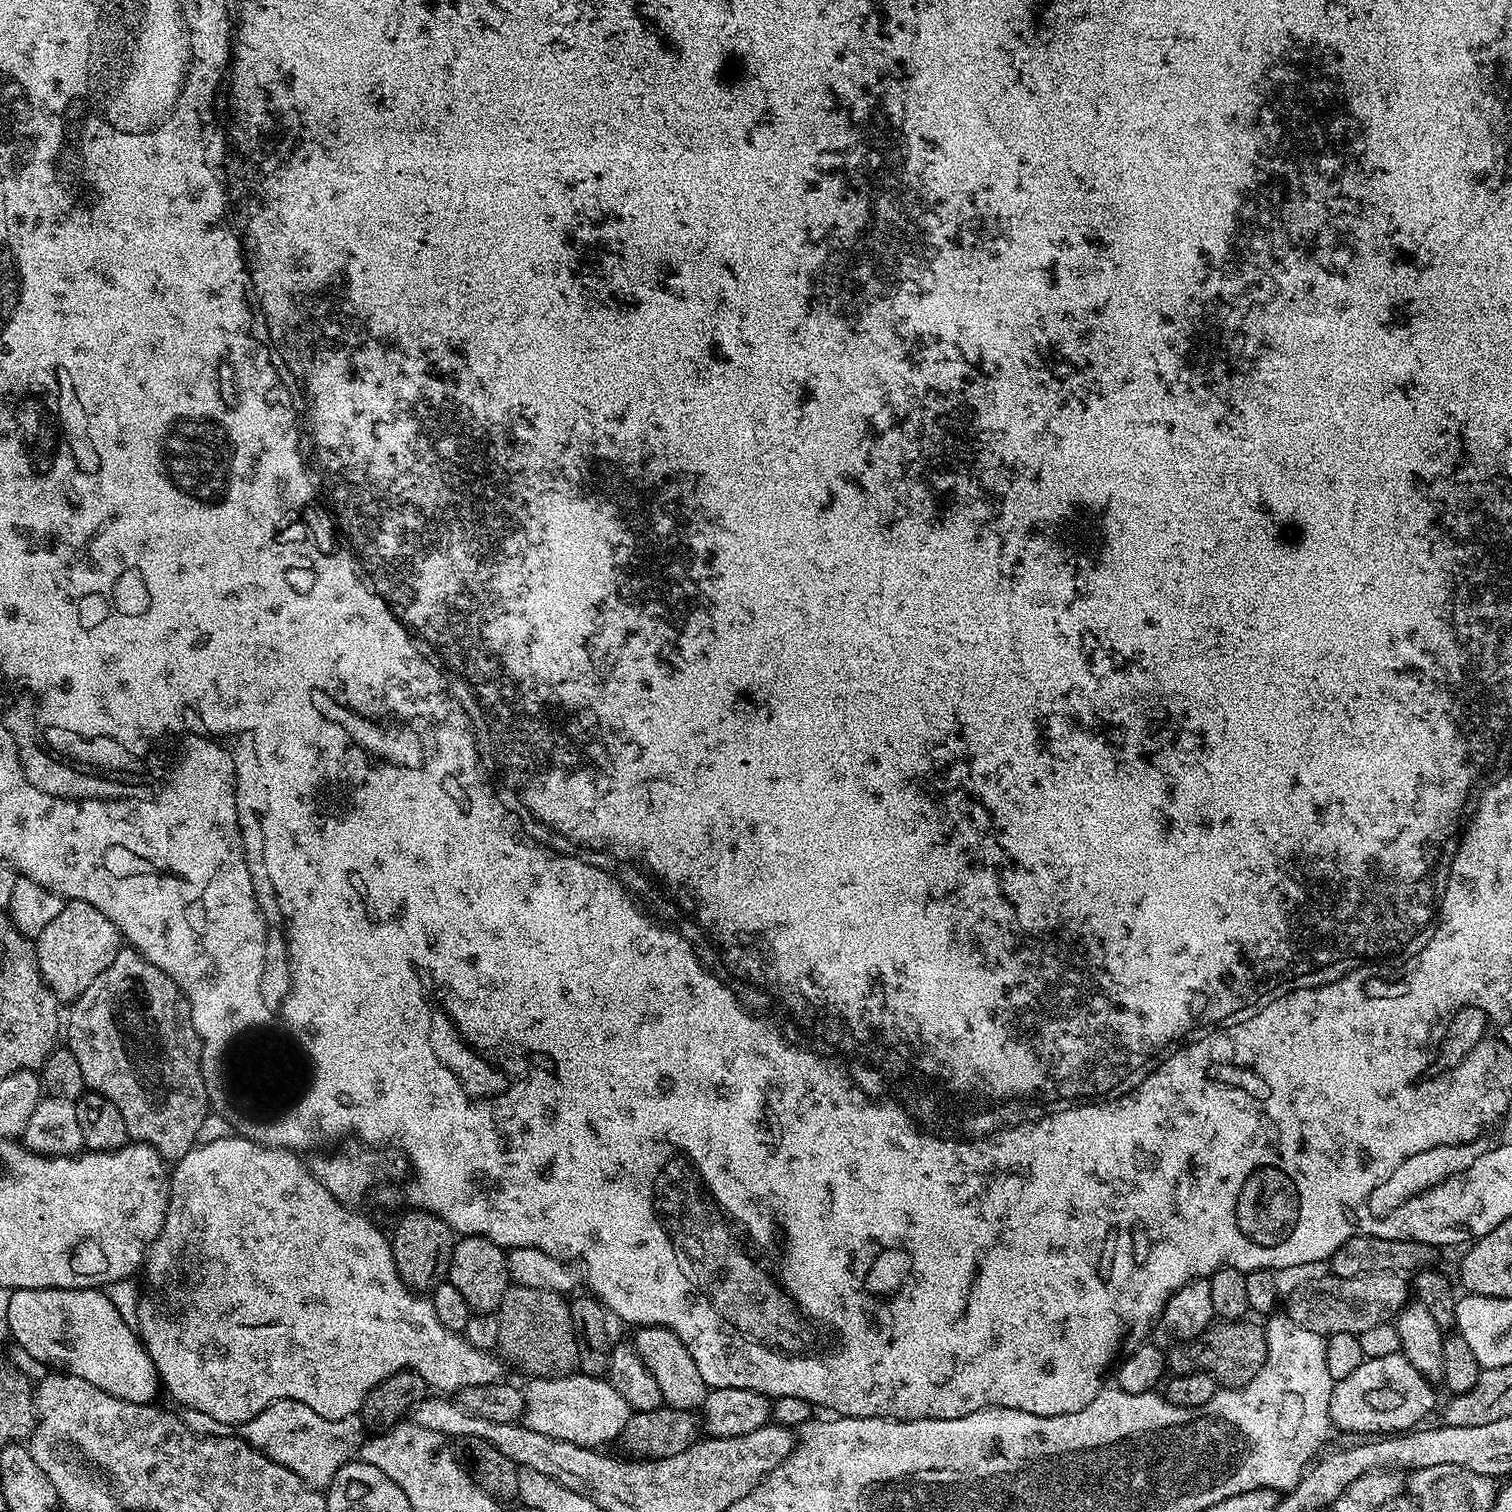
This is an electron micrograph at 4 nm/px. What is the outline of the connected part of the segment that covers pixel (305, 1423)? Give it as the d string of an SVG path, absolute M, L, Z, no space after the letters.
M276 1400L262 1414L239 1425L239 1439L251 1448L257 1448L271 1460L294 1470L309 1486L317 1490L327 1489L334 1474L348 1463L352 1448L352 1423L347 1420L327 1420L322 1414L314 1414L310 1406L297 1400Z

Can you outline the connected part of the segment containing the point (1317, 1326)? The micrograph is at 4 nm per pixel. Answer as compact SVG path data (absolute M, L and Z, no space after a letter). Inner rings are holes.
M1371 1272L1354 1278L1325 1274L1317 1280L1308 1280L1305 1284L1297 1286L1296 1293L1288 1300L1286 1315L1294 1323L1306 1326L1306 1330L1314 1330L1314 1334L1327 1338L1334 1334L1350 1334L1351 1332L1359 1334L1370 1330L1370 1326L1387 1324L1405 1304L1409 1303L1409 1300L1409 1281L1399 1272Z

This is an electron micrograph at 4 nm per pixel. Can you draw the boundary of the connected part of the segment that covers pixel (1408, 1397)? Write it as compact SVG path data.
M1402 1354L1364 1359L1354 1374L1335 1381L1330 1398L1332 1423L1344 1432L1368 1432L1364 1434L1396 1434L1401 1430L1412 1430L1435 1406L1436 1391Z

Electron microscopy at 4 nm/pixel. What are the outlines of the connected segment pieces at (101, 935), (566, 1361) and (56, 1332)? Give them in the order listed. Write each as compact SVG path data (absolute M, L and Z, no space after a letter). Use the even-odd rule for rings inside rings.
M70 900L65 903L62 914L58 914L58 918L54 918L54 922L50 922L50 926L46 926L46 930L42 930L42 934L35 937L34 943L42 978L48 983L57 1000L71 1002L84 993L86 986L90 986L90 982L94 982L94 978L98 978L98 974L102 974L102 970L110 966L110 962L114 962L122 947L122 937L114 922L110 922L110 918L102 914L102 910L90 906L90 902L85 900Z
M510 1286L498 1309L498 1352L509 1365L517 1364L532 1378L545 1376L571 1376L579 1369L578 1338L570 1318L568 1300L559 1292L534 1290L530 1286Z
M18 1288L12 1292L9 1306L9 1330L15 1347L26 1350L31 1357L46 1364L49 1369L77 1376L90 1386L98 1386L114 1398L135 1404L150 1404L157 1398L162 1383L150 1354L140 1342L133 1325L125 1322L112 1305L107 1291L99 1288Z

